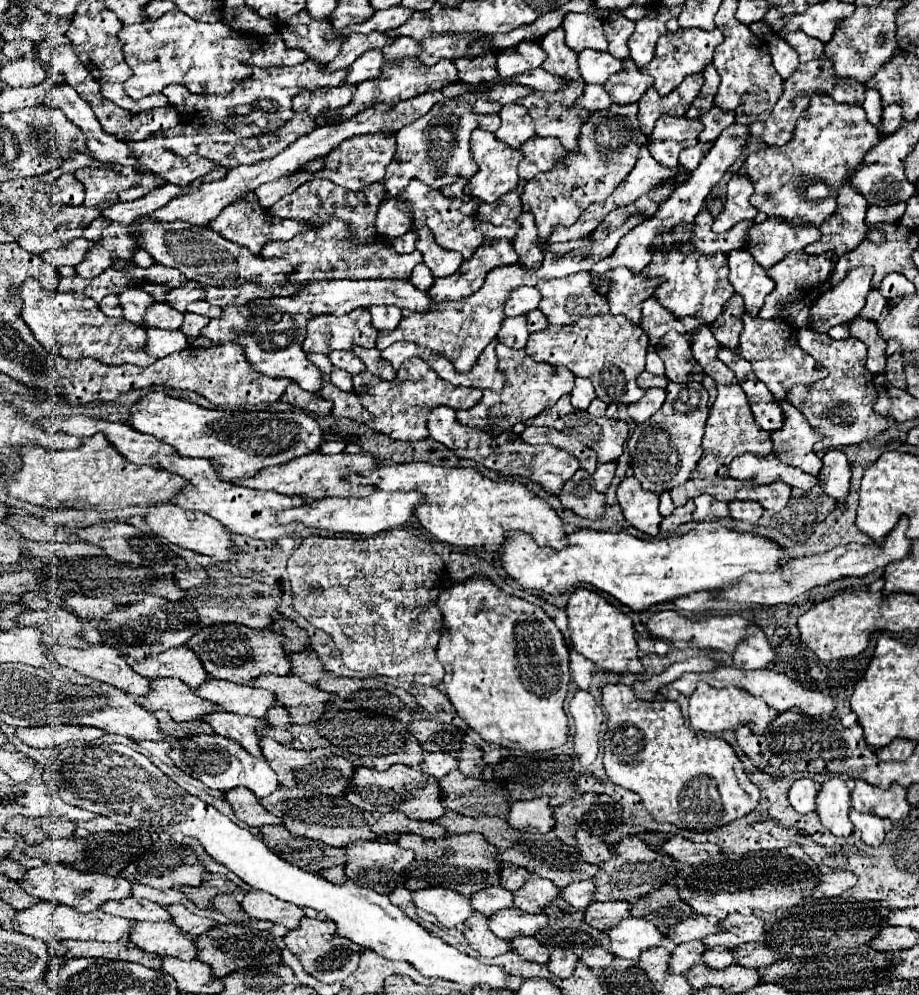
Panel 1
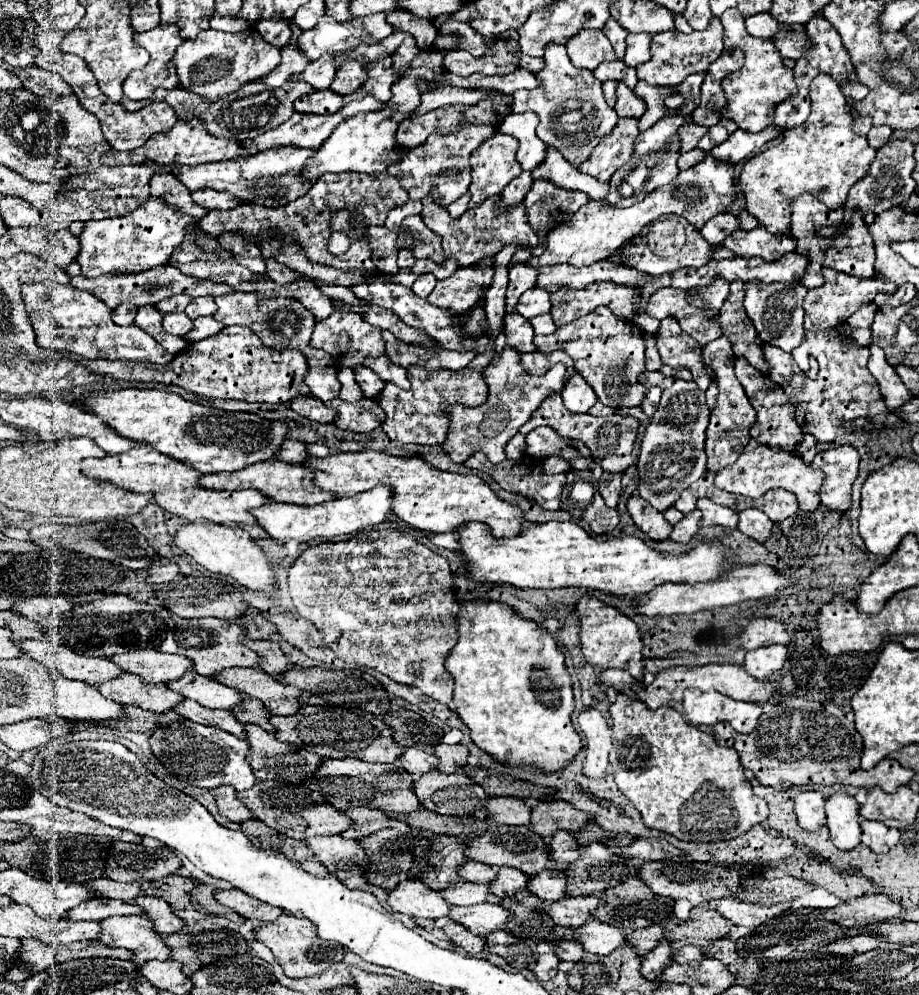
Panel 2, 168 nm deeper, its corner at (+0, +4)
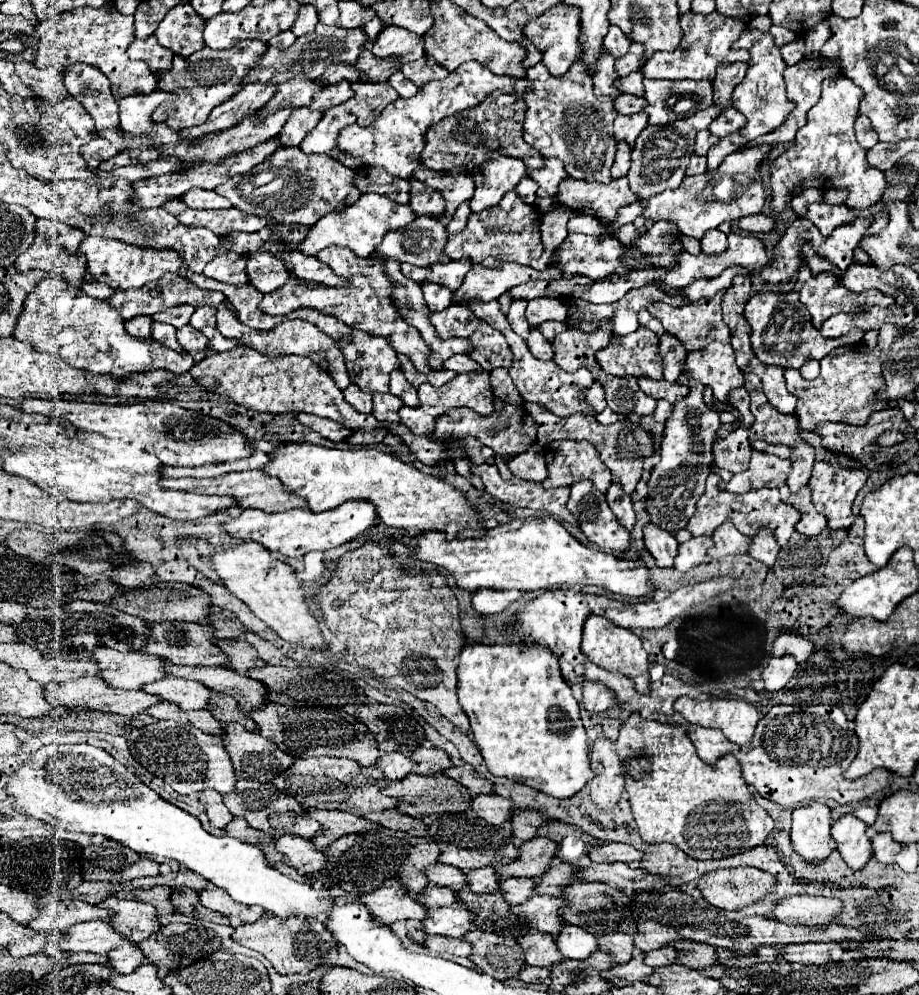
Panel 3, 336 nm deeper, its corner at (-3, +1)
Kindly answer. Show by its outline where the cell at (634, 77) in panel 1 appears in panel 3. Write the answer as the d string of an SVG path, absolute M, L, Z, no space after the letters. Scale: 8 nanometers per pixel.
M645 111L643 113L637 113L637 115L619 115L615 119L615 141L617 143L619 141L625 141L633 149L635 147L635 139L649 125L647 121L649 119L647 119Z

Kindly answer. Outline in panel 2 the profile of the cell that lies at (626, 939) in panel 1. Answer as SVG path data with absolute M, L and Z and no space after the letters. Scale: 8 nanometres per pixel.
M590 918L582 928L576 930L576 940L584 946L586 952L606 956L614 952L614 948L626 944L626 930Z

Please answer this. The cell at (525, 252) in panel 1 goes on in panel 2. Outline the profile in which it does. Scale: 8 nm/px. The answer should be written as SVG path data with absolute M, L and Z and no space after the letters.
M518 262L510 266L510 284L508 284L508 292L506 292L506 312L514 312L516 302L520 298L522 292L526 292L528 288L536 286L536 274L538 270L528 266L526 262Z

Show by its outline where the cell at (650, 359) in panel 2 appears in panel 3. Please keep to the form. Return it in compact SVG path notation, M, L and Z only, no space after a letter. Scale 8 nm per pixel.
M639 327L635 333L623 337L613 335L609 347L597 351L595 359L605 373L615 377L647 375L651 379L661 379L661 357L657 351L657 335L645 327Z

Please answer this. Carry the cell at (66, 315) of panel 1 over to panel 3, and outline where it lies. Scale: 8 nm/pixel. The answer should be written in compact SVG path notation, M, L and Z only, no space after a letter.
M51 277L39 281L37 287L29 293L17 319L13 337L33 345L37 351L57 353L71 367L89 371L93 375L111 375L119 381L127 381L135 373L153 369L165 369L181 375L195 365L193 357L187 351L177 353L161 347L161 343L155 339L131 337L123 327L121 315L117 315L109 303L93 299L79 287Z

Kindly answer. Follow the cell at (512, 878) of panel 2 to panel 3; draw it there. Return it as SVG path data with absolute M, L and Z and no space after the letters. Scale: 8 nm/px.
M493 867L471 869L465 873L465 881L473 893L495 893L495 891L499 891L499 877L495 875Z

